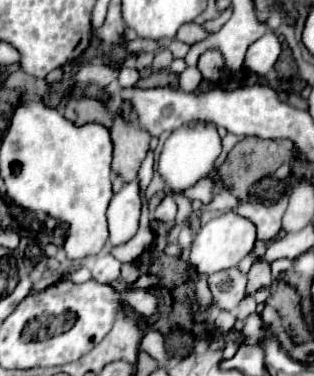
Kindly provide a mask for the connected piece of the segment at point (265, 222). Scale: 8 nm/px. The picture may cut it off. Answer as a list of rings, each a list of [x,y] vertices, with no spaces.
[[[283,193],[277,203],[255,201],[255,203],[239,205],[237,213],[253,221],[257,227],[257,239],[267,243],[281,231],[281,217],[283,217],[285,207],[287,207],[287,193]]]

